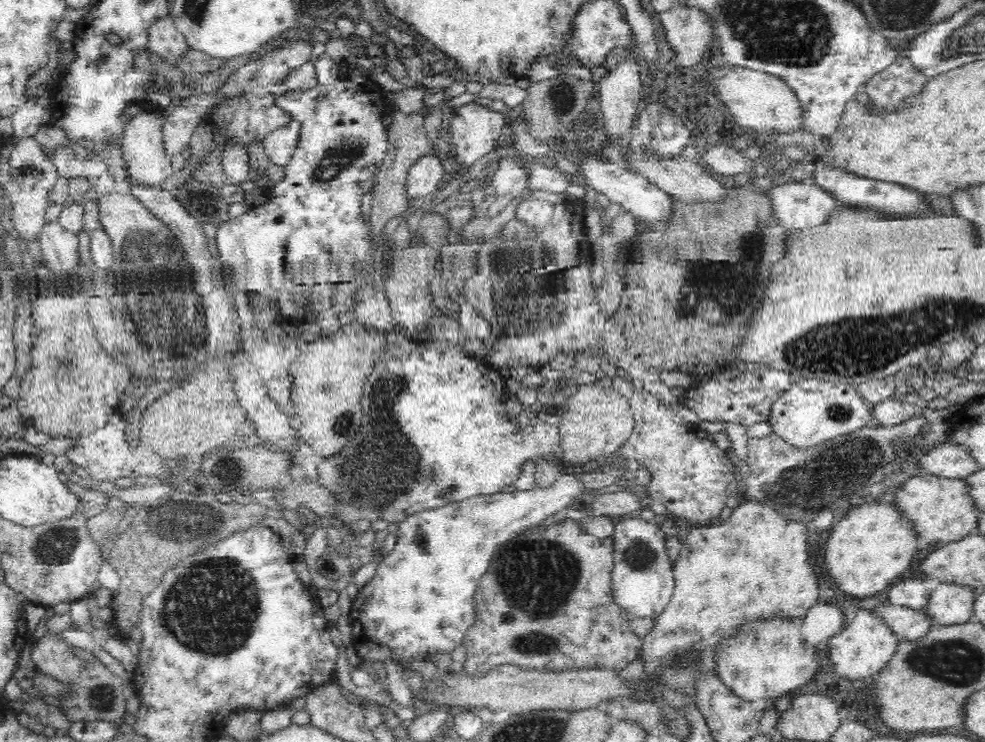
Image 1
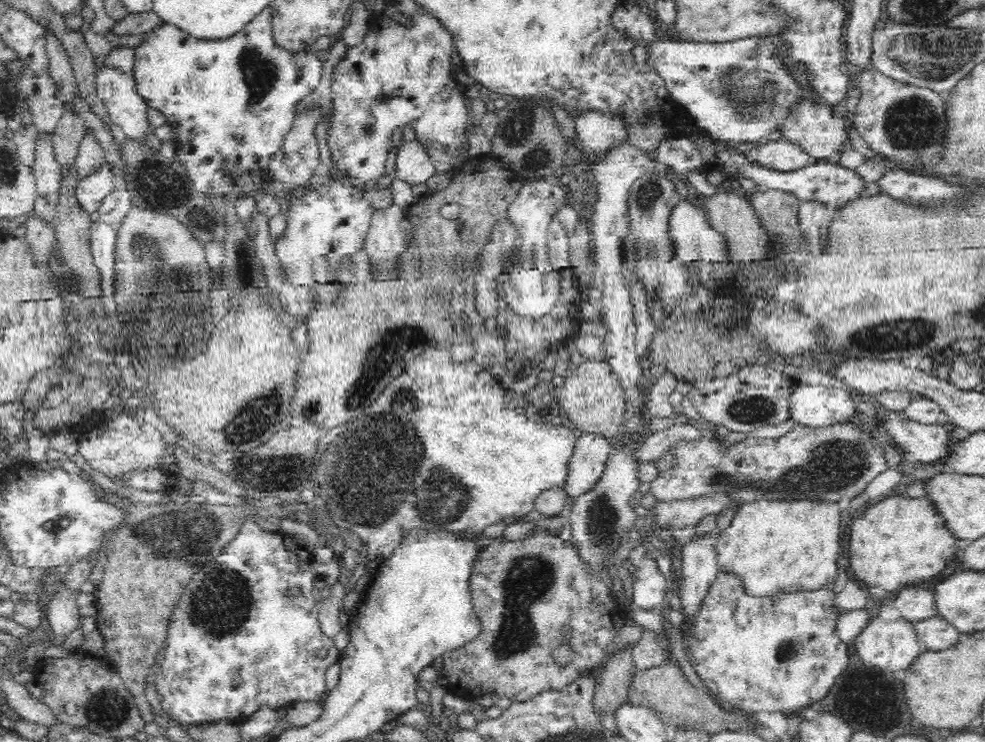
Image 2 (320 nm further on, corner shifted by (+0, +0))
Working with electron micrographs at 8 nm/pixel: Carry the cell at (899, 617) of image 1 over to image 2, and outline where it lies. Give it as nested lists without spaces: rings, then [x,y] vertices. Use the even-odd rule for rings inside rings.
[[[936,616],[913,622],[918,642],[926,651],[939,651],[952,646],[960,632],[942,617]]]

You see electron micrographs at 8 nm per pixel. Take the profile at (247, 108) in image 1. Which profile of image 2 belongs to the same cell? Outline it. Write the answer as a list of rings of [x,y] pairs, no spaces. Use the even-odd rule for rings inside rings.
[[[268,5],[244,30],[240,30],[238,34],[234,34],[230,38],[224,38],[223,41],[200,41],[183,30],[163,22],[144,34],[147,42],[136,50],[133,76],[136,81],[137,91],[146,99],[148,106],[164,114],[166,122],[172,126],[172,129],[175,129],[176,138],[172,136],[171,142],[173,142],[175,148],[176,158],[186,165],[188,177],[194,181],[194,187],[199,192],[204,192],[210,198],[214,198],[214,196],[228,197],[228,199],[232,199],[234,202],[242,196],[256,198],[256,190],[258,188],[262,188],[261,186],[268,187],[273,184],[274,180],[270,177],[268,168],[269,162],[272,160],[273,154],[276,154],[282,148],[287,132],[292,130],[297,104],[305,96],[312,93],[316,86],[320,84],[320,80],[322,80],[323,64],[311,52],[301,51],[292,53],[288,50],[281,50],[276,45],[273,37],[272,20],[274,20],[274,7]]]

